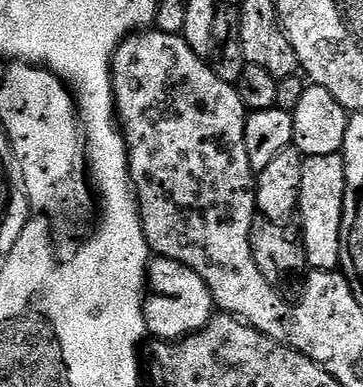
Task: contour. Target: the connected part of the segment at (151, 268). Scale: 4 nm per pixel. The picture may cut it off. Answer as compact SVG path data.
M164 256L152 259L147 266L147 288L143 312L147 316L148 333L163 342L174 342L200 332L216 311L215 299L205 281L189 266Z

